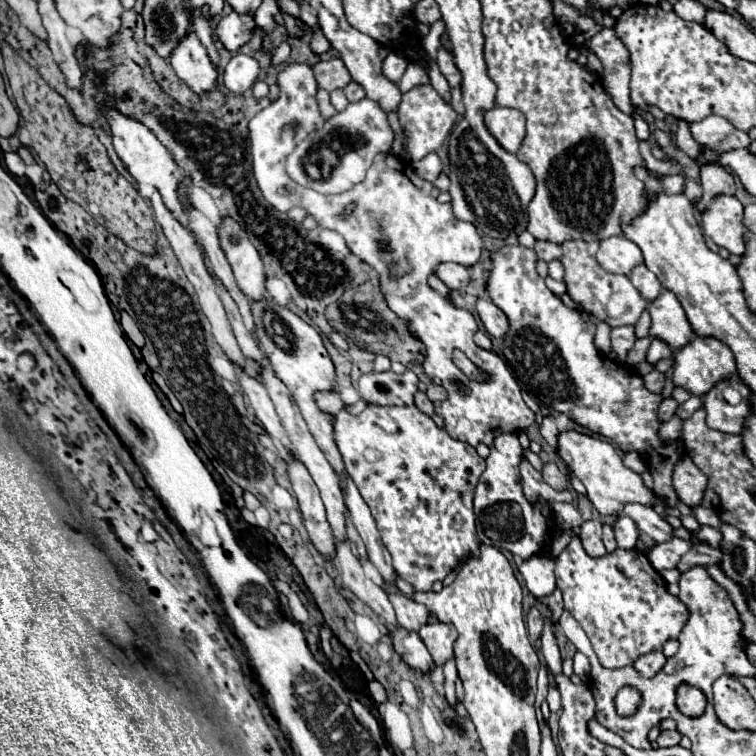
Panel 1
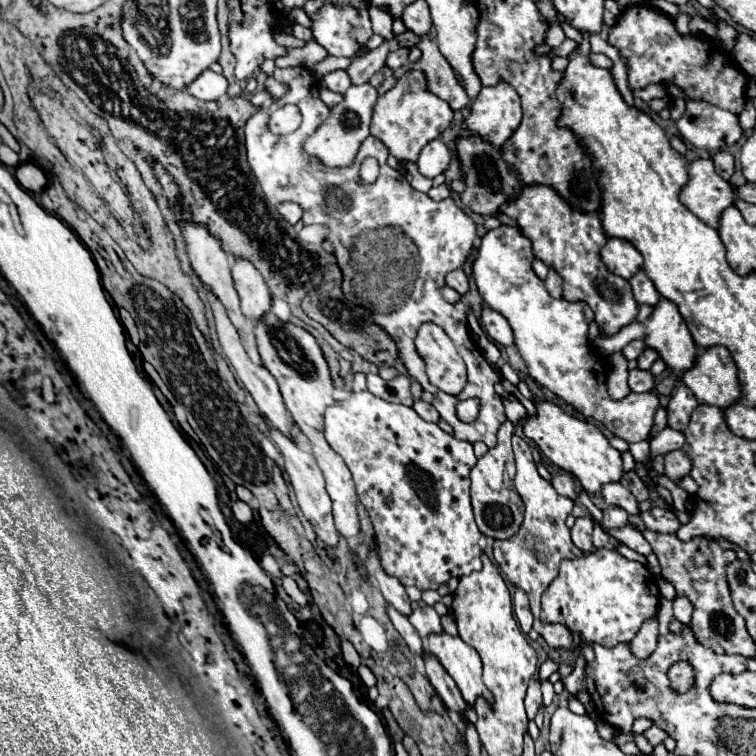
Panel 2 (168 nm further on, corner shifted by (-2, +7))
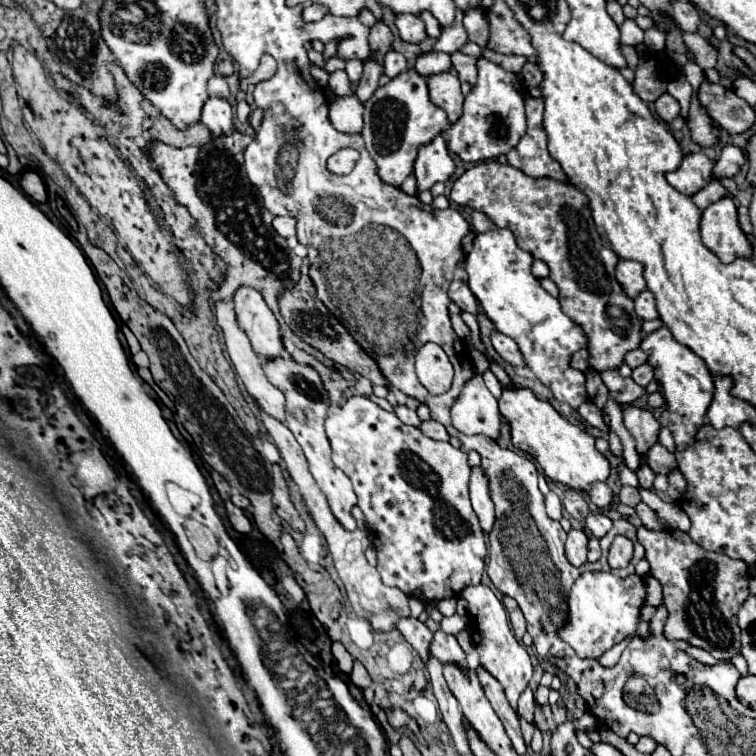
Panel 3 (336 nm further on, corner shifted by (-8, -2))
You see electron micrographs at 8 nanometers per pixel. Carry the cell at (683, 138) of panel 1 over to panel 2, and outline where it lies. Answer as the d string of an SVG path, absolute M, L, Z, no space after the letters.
M718 150L714 156L714 166L716 166L716 172L718 176L722 176L724 180L730 180L730 176L734 174L734 156L726 150Z

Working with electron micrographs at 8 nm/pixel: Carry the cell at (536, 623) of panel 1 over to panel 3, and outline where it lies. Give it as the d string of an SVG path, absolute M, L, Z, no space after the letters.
M504 597L502 603L504 603L504 607L506 607L508 615L510 615L510 625L512 625L514 635L516 635L518 639L522 639L524 633L526 633L526 619L524 619L522 609L518 607L518 603L516 603L512 597Z

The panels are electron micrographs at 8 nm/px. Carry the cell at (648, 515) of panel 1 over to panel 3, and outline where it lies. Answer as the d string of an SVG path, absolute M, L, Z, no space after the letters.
M594 483L592 485L592 491L590 491L590 499L600 509L606 509L606 507L612 507L614 505L614 493L612 493L612 489L606 483Z

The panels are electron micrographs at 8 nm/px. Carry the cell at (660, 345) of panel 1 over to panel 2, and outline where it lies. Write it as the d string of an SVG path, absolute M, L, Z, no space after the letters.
M646 348L640 356L638 356L638 368L640 370L650 370L652 362L658 358L658 354L652 350L652 348Z

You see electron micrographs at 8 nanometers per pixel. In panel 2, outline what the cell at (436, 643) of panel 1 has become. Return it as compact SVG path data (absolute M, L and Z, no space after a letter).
M428 636L426 644L428 652L438 658L438 662L444 666L444 670L454 678L458 684L466 704L474 706L476 698L484 698L488 704L494 704L492 694L482 682L482 662L478 652L468 646L458 636Z

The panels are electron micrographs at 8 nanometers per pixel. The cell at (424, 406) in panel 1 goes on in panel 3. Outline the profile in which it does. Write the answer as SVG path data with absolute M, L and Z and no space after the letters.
M434 419L422 421L422 423L420 423L420 431L422 431L424 435L436 439L436 441L448 441L448 437L450 437L448 431L444 429L444 425L438 423L438 421L434 421Z

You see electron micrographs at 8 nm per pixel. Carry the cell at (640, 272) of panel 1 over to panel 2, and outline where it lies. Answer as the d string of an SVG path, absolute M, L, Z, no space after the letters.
M640 270L636 276L632 276L630 284L632 284L634 300L638 304L648 304L648 306L656 306L658 304L660 294L656 292L652 280L648 280L648 276L644 276L644 270Z

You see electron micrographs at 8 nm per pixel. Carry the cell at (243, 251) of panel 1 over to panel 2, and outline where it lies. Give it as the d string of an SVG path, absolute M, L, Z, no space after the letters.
M234 260L232 266L234 288L240 296L242 314L250 320L260 320L264 314L270 312L270 290L264 284L264 278L248 260Z

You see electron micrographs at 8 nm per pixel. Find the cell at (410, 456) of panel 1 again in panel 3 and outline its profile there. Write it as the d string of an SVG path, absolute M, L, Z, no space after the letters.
M350 397L340 409L336 409L328 419L326 419L326 435L330 439L332 445L332 461L350 477L354 491L358 495L358 507L362 509L366 523L368 523L368 535L370 541L378 553L378 571L382 575L382 581L390 587L398 587L400 591L404 591L410 597L416 597L420 601L432 603L432 601L442 601L442 599L452 599L458 597L468 585L478 585L480 577L486 569L486 539L484 533L478 525L478 517L474 517L474 509L470 505L470 497L468 497L468 483L470 483L470 471L472 467L468 465L468 453L464 453L462 449L454 449L450 443L444 441L434 441L430 437L426 437L418 427L412 425L404 425L394 413L384 411L380 405L376 405L374 401L370 401L368 397Z

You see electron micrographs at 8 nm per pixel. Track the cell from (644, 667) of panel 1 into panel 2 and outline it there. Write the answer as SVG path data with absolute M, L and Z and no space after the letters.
M648 618L640 626L638 634L632 638L634 656L638 656L640 660L646 660L652 654L652 648L656 648L656 640L658 640L658 620Z

